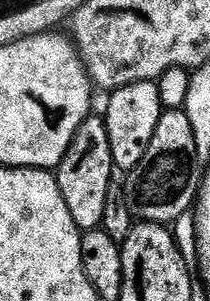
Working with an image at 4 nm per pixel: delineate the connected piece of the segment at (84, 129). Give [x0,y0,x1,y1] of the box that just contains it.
[55,115,114,231]

